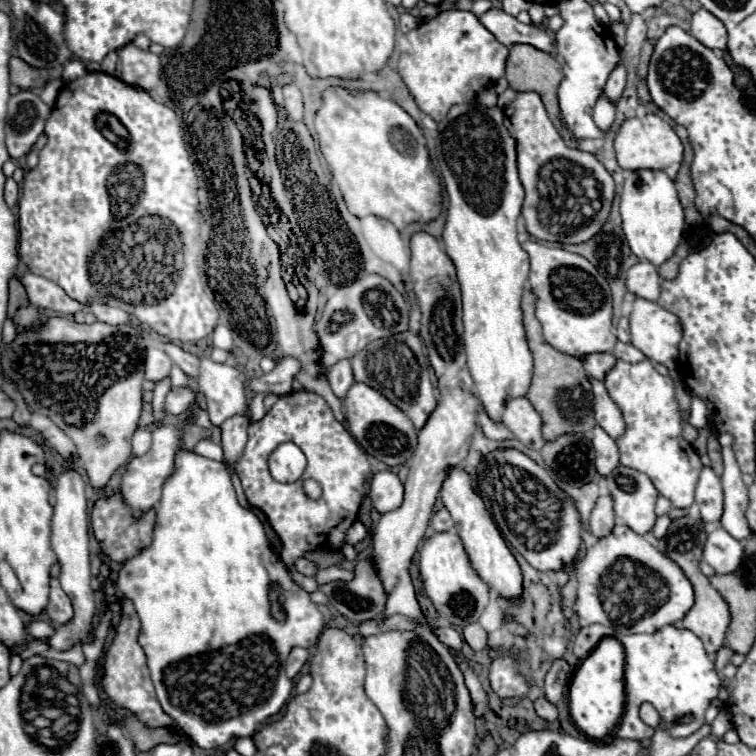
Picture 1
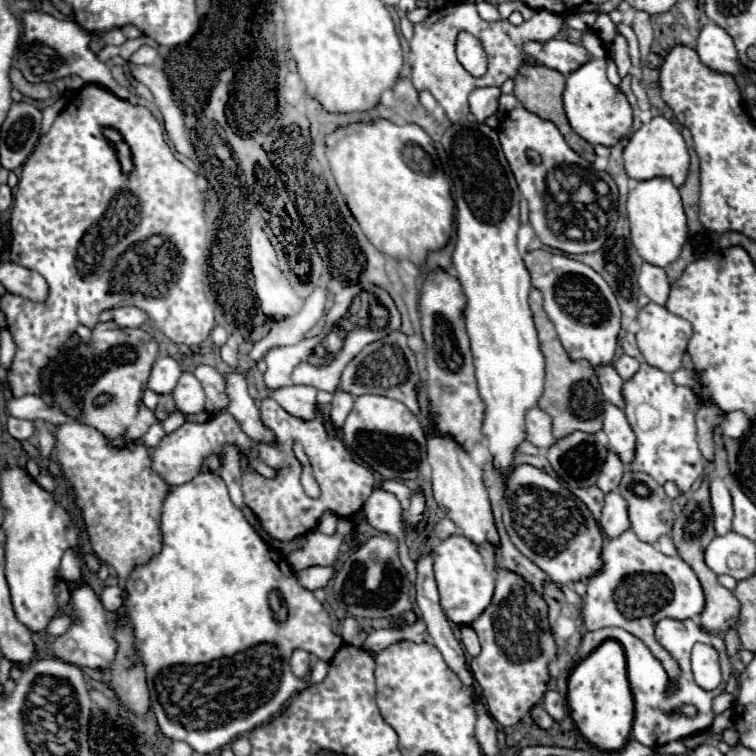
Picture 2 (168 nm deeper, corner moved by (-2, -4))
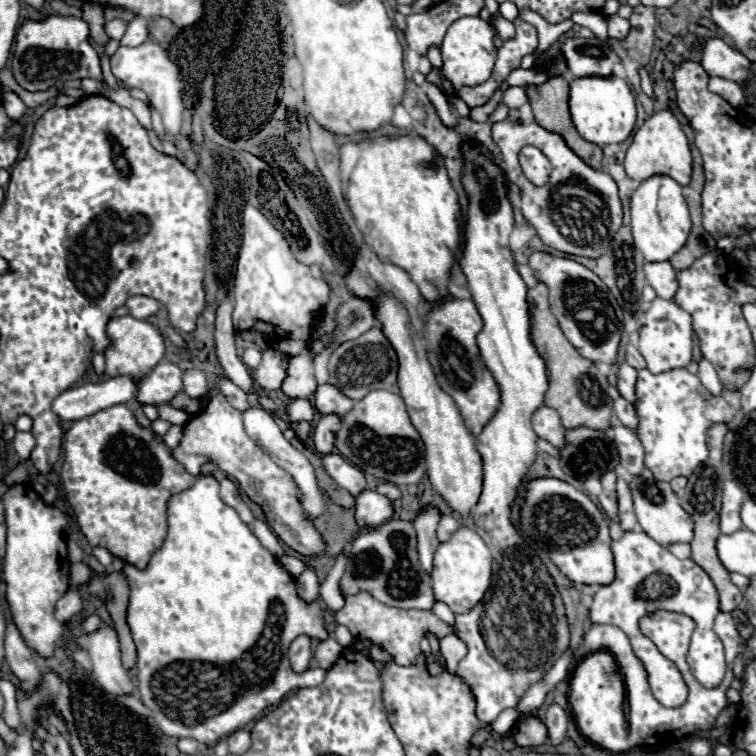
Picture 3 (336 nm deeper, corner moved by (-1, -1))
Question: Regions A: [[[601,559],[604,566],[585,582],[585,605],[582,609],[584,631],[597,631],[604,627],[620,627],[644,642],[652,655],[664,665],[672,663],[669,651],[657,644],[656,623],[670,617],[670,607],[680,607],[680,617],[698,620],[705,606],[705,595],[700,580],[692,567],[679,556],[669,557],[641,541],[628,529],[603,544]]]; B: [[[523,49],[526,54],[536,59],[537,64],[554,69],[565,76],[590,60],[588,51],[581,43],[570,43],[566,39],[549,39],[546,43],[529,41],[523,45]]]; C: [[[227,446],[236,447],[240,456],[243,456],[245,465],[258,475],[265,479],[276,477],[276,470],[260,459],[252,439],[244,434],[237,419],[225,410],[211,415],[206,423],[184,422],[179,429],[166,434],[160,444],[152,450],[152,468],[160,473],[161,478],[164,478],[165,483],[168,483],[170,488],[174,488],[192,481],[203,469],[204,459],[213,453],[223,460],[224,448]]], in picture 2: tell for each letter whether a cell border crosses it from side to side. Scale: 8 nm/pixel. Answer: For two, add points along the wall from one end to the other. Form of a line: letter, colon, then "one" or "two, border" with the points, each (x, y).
A: one
B: one
C: one

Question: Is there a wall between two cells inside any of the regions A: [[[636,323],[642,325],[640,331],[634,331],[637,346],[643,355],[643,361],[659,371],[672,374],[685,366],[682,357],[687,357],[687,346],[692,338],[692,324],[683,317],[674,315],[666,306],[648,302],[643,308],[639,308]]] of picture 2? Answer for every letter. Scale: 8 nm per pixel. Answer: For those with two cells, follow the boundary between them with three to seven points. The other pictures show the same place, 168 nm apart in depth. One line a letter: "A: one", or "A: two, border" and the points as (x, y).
A: one

